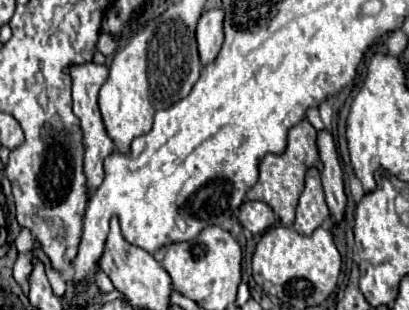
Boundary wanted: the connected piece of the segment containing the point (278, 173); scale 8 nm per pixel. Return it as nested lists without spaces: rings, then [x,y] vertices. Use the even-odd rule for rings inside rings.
[[[302,119],[298,125],[294,125],[288,133],[288,147],[284,153],[270,153],[260,161],[260,173],[254,183],[254,187],[248,189],[246,197],[252,201],[264,201],[266,205],[272,207],[276,217],[290,227],[294,223],[294,209],[298,203],[298,197],[304,189],[304,175],[308,167],[314,165],[318,159],[318,149],[316,149],[316,129],[310,125],[308,119]]]

